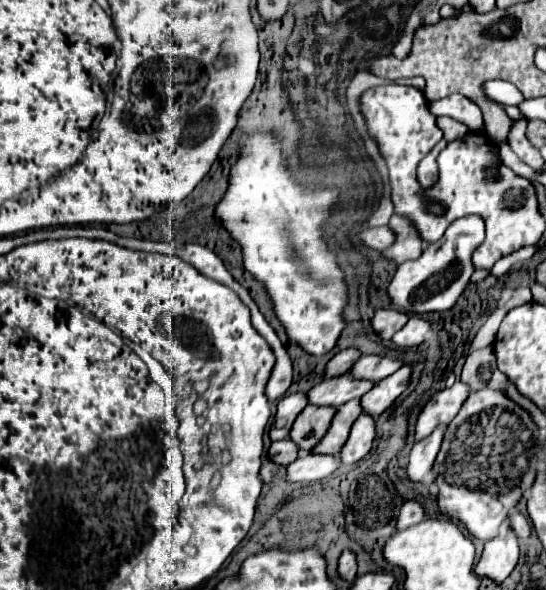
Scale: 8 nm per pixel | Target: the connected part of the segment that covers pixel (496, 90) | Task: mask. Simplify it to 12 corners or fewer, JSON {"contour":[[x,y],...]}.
{"contour":[[487,81],[483,90],[498,103],[518,106],[524,97],[515,85]]}

